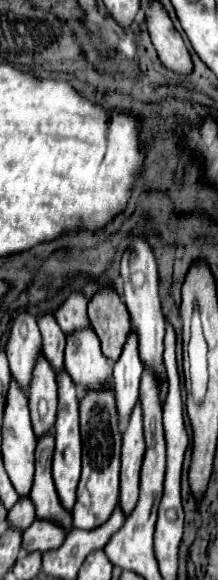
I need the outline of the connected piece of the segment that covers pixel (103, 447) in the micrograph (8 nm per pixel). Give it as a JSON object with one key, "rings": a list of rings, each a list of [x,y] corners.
{"rings":[[[112,392],[104,396],[84,396],[80,400],[80,428],[82,428],[82,478],[78,484],[78,500],[72,510],[74,528],[92,530],[102,526],[118,504],[118,476],[120,476],[120,446],[122,436],[116,420],[116,402]]]}

